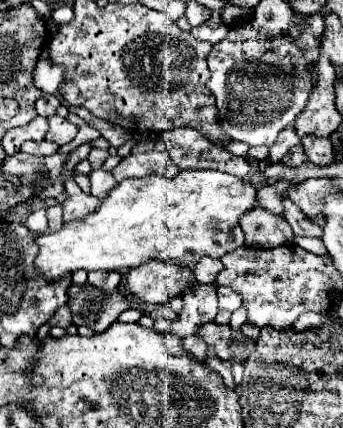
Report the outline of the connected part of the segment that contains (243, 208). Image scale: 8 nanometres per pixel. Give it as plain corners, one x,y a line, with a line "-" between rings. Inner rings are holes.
186,169
180,171
174,181
162,175
148,175
142,179
124,179
118,183
108,197
102,201
96,213
82,221
64,223
60,231
46,233
36,239
40,253
36,257
36,269
44,273
48,281
56,281
64,273
74,273
78,269
86,271
120,271
132,269
148,261
178,261
194,269
200,257
208,255
212,259
224,257
228,251
244,245
244,231
240,229
240,217
256,207
256,187
244,179
238,179
220,171

